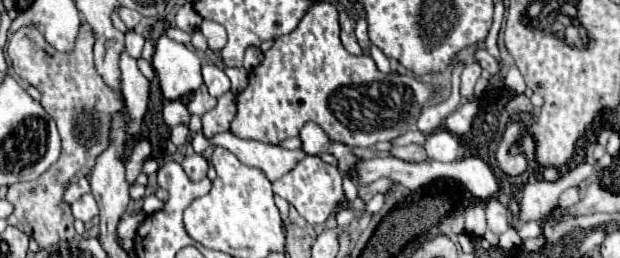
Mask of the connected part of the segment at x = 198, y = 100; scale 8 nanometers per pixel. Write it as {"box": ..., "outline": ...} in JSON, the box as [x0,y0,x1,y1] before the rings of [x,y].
{"box":[187,84,217,116],"outline":[[[201,84],[201,86],[193,92],[193,98],[189,100],[187,110],[189,110],[189,114],[203,116],[203,114],[205,114],[205,112],[209,112],[215,104],[217,104],[217,100],[215,100],[215,98],[211,98],[211,96],[209,96],[209,92],[207,92],[207,86],[205,86],[205,84]]]}

